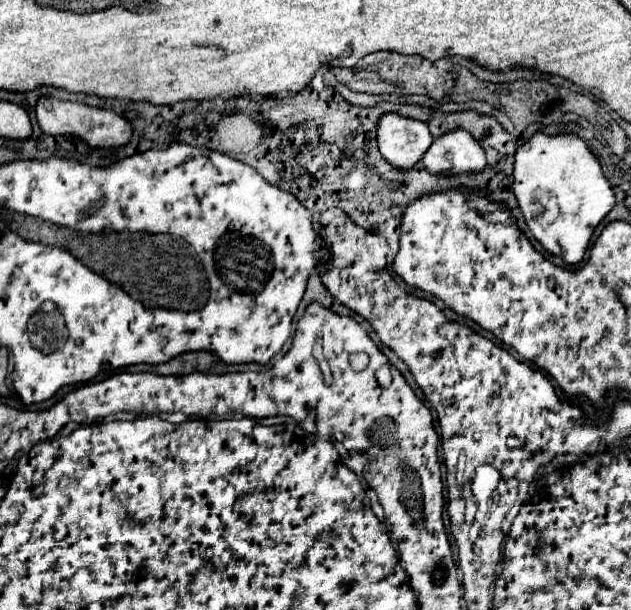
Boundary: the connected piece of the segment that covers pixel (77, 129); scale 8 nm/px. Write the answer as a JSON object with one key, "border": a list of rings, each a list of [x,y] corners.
{"border":[[[41,95],[35,105],[37,125],[47,135],[77,135],[89,147],[121,147],[131,139],[131,125],[115,111],[91,107],[73,101],[61,101],[53,95]]]}

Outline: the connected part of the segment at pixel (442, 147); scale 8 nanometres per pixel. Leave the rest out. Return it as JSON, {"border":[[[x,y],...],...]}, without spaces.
{"border":[[[455,129],[433,139],[431,147],[423,155],[423,165],[431,173],[451,175],[465,171],[481,171],[487,167],[487,161],[479,141],[465,129]]]}

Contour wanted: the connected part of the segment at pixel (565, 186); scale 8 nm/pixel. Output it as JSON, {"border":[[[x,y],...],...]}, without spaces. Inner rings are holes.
{"border":[[[537,131],[515,151],[515,169],[513,169],[513,193],[519,201],[523,217],[533,233],[533,237],[553,255],[561,257],[565,263],[579,263],[585,255],[587,243],[593,235],[593,229],[599,221],[613,209],[615,193],[605,179],[599,161],[589,151],[585,141],[575,133],[545,135]]]}

